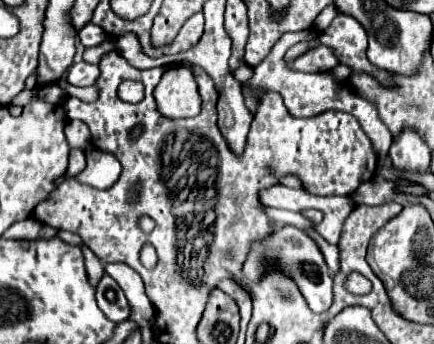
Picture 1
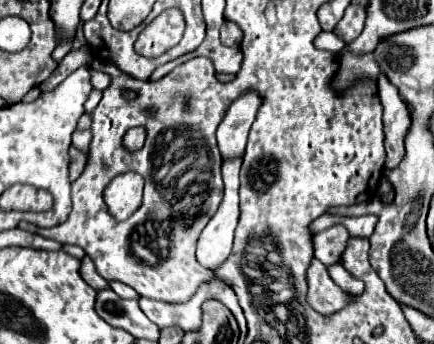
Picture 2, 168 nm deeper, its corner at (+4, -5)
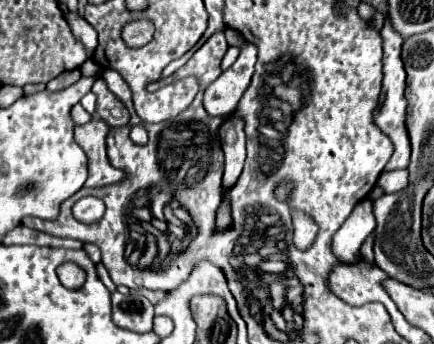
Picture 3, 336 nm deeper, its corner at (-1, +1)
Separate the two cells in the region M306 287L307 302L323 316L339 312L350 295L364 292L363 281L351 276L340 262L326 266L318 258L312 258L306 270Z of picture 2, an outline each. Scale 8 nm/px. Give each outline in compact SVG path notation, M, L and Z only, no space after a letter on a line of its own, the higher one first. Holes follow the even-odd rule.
M312 258L306 270L306 300L319 315L327 316L343 309L350 299L330 278L327 267L318 258Z
M340 262L326 267L333 282L339 285L345 292L350 293L350 295L358 295L364 292L363 281L351 276Z

